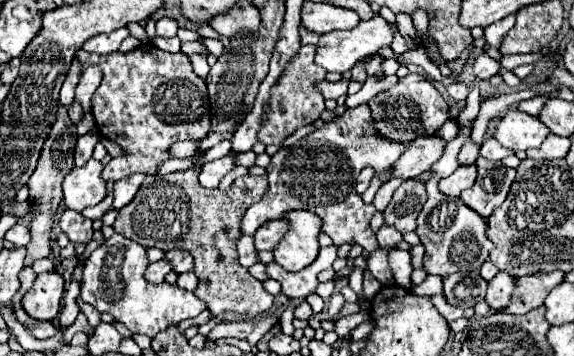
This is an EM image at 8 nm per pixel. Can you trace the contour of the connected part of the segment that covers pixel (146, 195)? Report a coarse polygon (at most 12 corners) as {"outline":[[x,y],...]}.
{"outline":[[197,168],[147,176],[115,232],[195,258],[213,316],[261,316],[273,296],[239,264],[266,174],[225,194]]}

